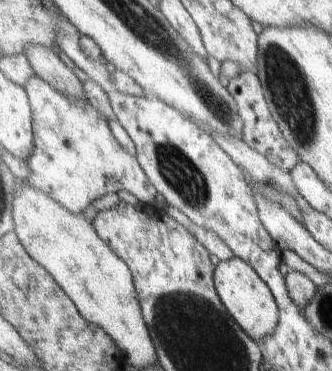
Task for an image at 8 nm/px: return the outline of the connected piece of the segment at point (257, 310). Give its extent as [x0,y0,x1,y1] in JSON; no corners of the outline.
[214,256,279,345]

